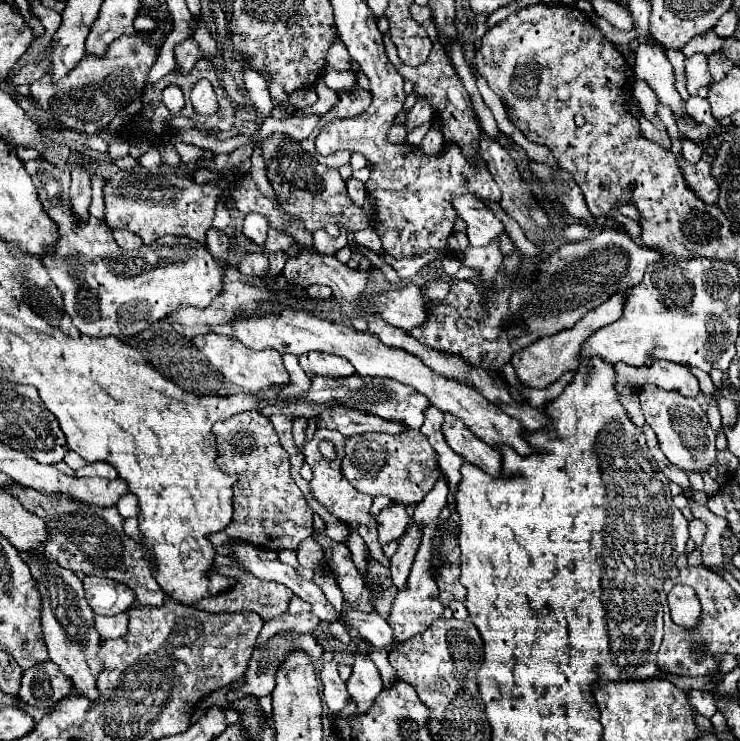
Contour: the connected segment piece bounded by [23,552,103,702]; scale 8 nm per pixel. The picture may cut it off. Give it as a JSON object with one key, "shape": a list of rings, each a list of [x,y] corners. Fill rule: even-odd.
{"shape":[[[25,552],[23,560],[31,568],[33,580],[37,582],[37,590],[41,592],[41,602],[43,602],[41,622],[43,622],[43,638],[49,648],[49,658],[73,682],[73,688],[79,696],[85,696],[87,700],[95,702],[99,698],[95,682],[103,668],[101,658],[97,654],[99,654],[103,640],[95,630],[95,622],[93,622],[95,614],[85,600],[83,582],[71,570],[61,568],[47,556]]]}

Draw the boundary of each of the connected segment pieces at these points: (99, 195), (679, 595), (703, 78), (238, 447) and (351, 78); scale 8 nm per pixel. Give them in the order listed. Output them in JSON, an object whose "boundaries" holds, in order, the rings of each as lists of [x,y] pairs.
{"boundaries":[[[[93,174],[91,177],[92,182],[92,202],[89,212],[93,212],[95,218],[103,220],[103,186],[105,180],[98,174]]],[[[673,586],[667,598],[671,608],[671,620],[683,628],[697,628],[697,620],[701,620],[701,604],[693,588]]],[[[695,54],[685,60],[685,78],[687,78],[687,92],[691,96],[695,96],[701,86],[711,82],[705,54]]],[[[249,410],[243,414],[237,414],[229,420],[223,420],[213,426],[213,432],[217,436],[217,446],[231,446],[235,452],[235,474],[245,476],[243,482],[253,482],[257,492],[233,492],[233,522],[225,528],[225,534],[229,534],[235,540],[243,540],[253,546],[261,546],[267,550],[297,550],[303,538],[313,536],[313,510],[307,506],[301,490],[293,484],[290,474],[290,461],[287,452],[279,444],[277,432],[273,430],[273,424],[267,416],[261,412]]],[[[325,67],[322,73],[322,78],[325,84],[336,92],[350,90],[357,84],[356,76],[353,72],[348,70],[337,71],[330,67]]]]}

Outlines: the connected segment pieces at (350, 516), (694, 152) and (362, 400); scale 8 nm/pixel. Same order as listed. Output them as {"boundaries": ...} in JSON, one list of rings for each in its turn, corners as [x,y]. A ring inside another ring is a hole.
{"boundaries":[[[[319,428],[319,430],[315,432],[313,440],[305,444],[305,448],[303,448],[305,462],[311,466],[311,472],[313,472],[313,480],[309,482],[309,488],[311,488],[313,498],[315,498],[321,506],[325,506],[325,508],[327,508],[327,510],[329,510],[339,522],[343,522],[345,526],[349,526],[349,528],[353,528],[353,530],[359,532],[359,536],[363,538],[363,542],[365,542],[367,548],[369,548],[369,554],[371,554],[379,564],[389,566],[389,558],[383,554],[381,544],[379,544],[379,540],[377,540],[375,518],[373,518],[371,512],[369,512],[369,508],[371,508],[371,504],[373,504],[373,496],[357,492],[357,490],[345,480],[345,476],[341,474],[341,460],[343,460],[343,456],[345,456],[344,446],[347,438],[347,436],[343,436],[336,430]],[[323,439],[329,440],[336,445],[338,456],[335,460],[325,460],[325,458],[321,456],[321,452],[319,452],[319,444],[321,444],[321,440]]],[[[681,140],[681,154],[683,154],[683,158],[685,158],[687,162],[695,164],[695,162],[701,160],[703,150],[701,150],[695,142],[691,142],[691,140]]],[[[359,374],[347,376],[347,378],[329,378],[333,386],[311,386],[311,396],[309,400],[313,404],[329,404],[329,402],[339,402],[345,408],[353,408],[359,412],[375,414],[379,418],[391,420],[391,422],[401,422],[405,428],[419,430],[423,420],[425,420],[425,408],[429,408],[429,400],[419,394],[415,388],[405,386],[401,382],[389,380],[389,378],[363,378]]]]}

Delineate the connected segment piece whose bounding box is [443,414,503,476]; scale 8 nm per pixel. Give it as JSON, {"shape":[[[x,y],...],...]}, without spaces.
{"shape":[[[445,414],[443,434],[445,434],[447,444],[459,456],[463,456],[469,464],[479,466],[481,470],[485,470],[491,476],[503,476],[501,452],[489,448],[489,444],[485,444],[477,436],[473,436],[473,432],[469,432],[469,428],[465,428],[465,424],[461,424],[461,420],[457,420],[451,414]]]}

